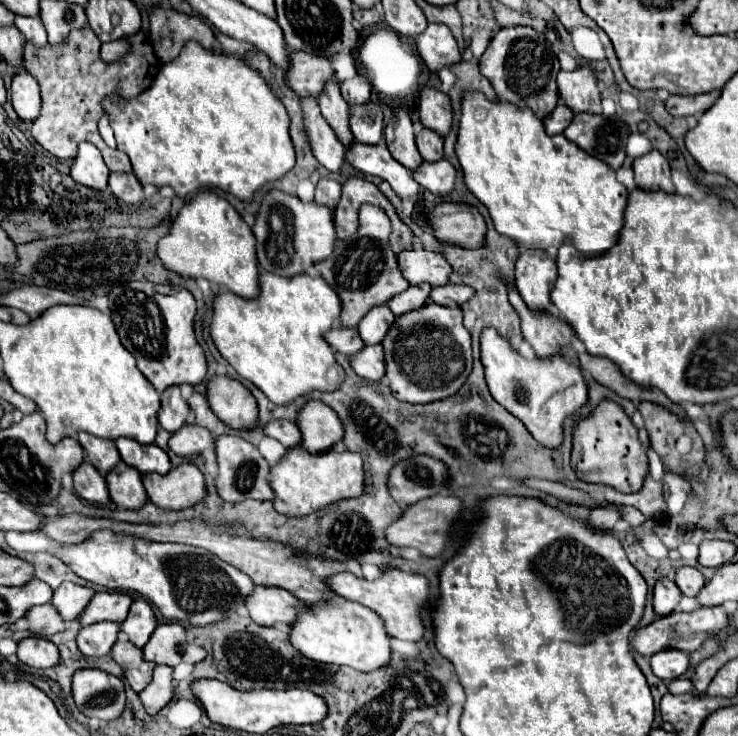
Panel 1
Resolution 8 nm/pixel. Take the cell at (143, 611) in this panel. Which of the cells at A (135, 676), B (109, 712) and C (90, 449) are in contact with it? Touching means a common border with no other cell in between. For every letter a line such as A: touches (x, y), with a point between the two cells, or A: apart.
A: touches (132, 642)
B: apart
C: apart

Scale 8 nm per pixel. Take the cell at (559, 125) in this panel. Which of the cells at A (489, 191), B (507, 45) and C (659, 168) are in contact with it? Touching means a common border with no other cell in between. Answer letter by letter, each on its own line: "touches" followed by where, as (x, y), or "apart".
A: touches (547, 133)
B: touches (551, 111)
C: apart

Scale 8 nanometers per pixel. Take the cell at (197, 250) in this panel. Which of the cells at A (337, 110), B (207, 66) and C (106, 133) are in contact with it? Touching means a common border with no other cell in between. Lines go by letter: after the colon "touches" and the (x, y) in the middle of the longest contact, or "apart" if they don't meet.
A: apart
B: touches (211, 189)
C: apart

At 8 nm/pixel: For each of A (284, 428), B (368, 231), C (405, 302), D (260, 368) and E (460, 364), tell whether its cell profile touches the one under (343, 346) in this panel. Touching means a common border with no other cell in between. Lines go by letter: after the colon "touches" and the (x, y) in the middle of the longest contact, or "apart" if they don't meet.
A: apart
B: touches (348, 327)
C: apart
D: touches (326, 338)
E: touches (360, 337)

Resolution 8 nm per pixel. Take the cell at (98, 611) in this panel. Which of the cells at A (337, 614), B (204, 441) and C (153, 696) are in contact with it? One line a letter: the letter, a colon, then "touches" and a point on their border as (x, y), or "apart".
A: apart
B: apart
C: apart

